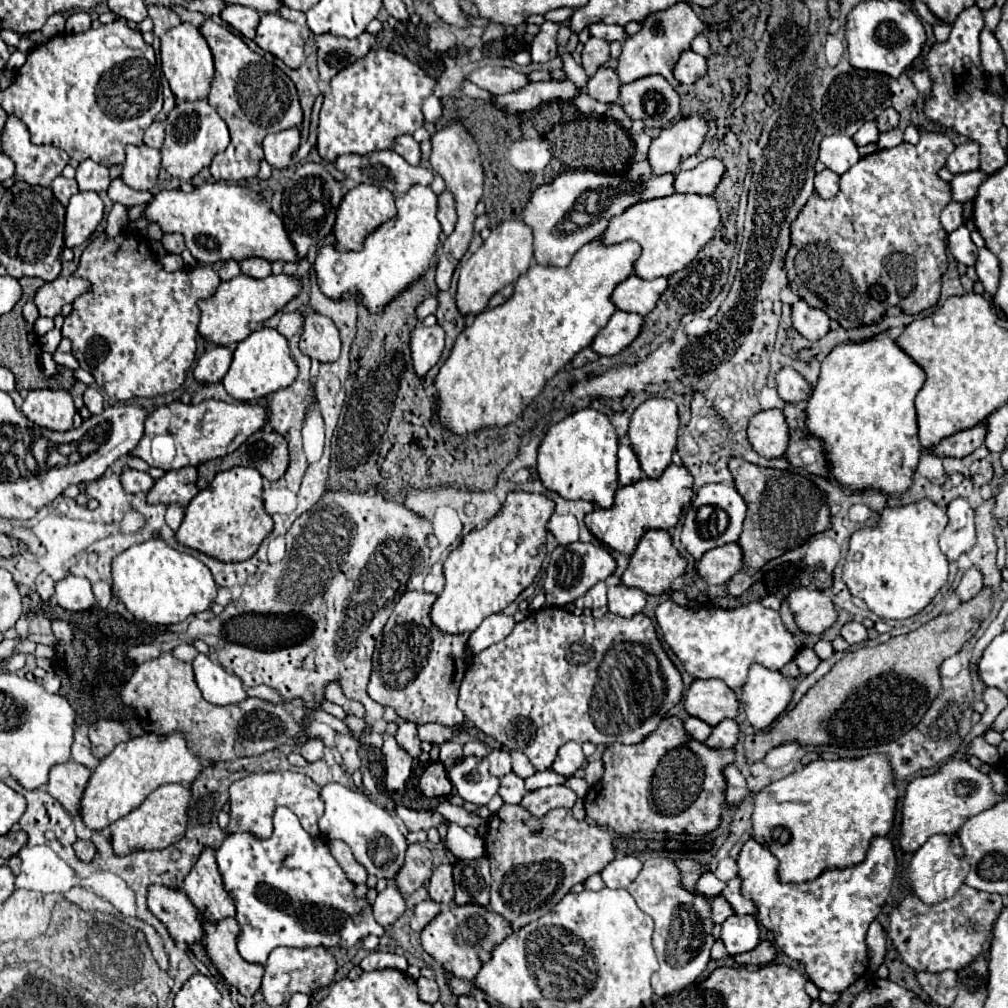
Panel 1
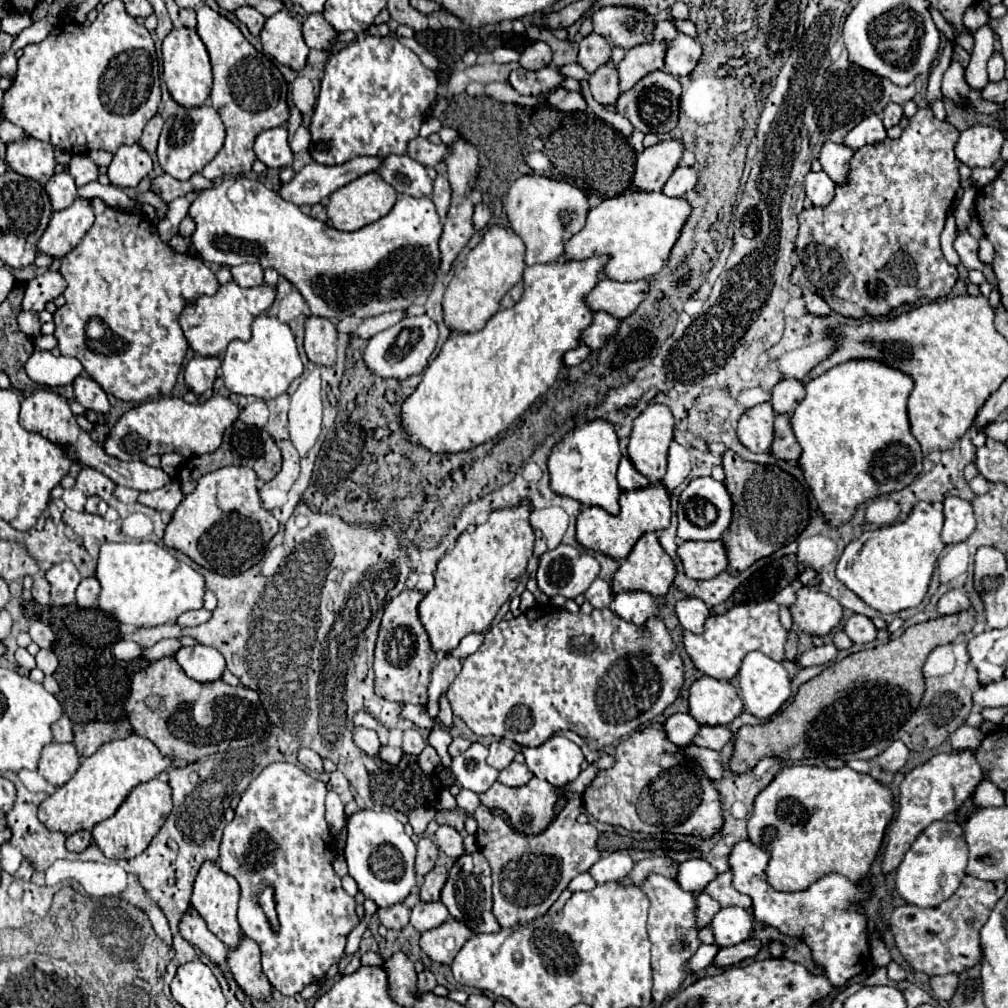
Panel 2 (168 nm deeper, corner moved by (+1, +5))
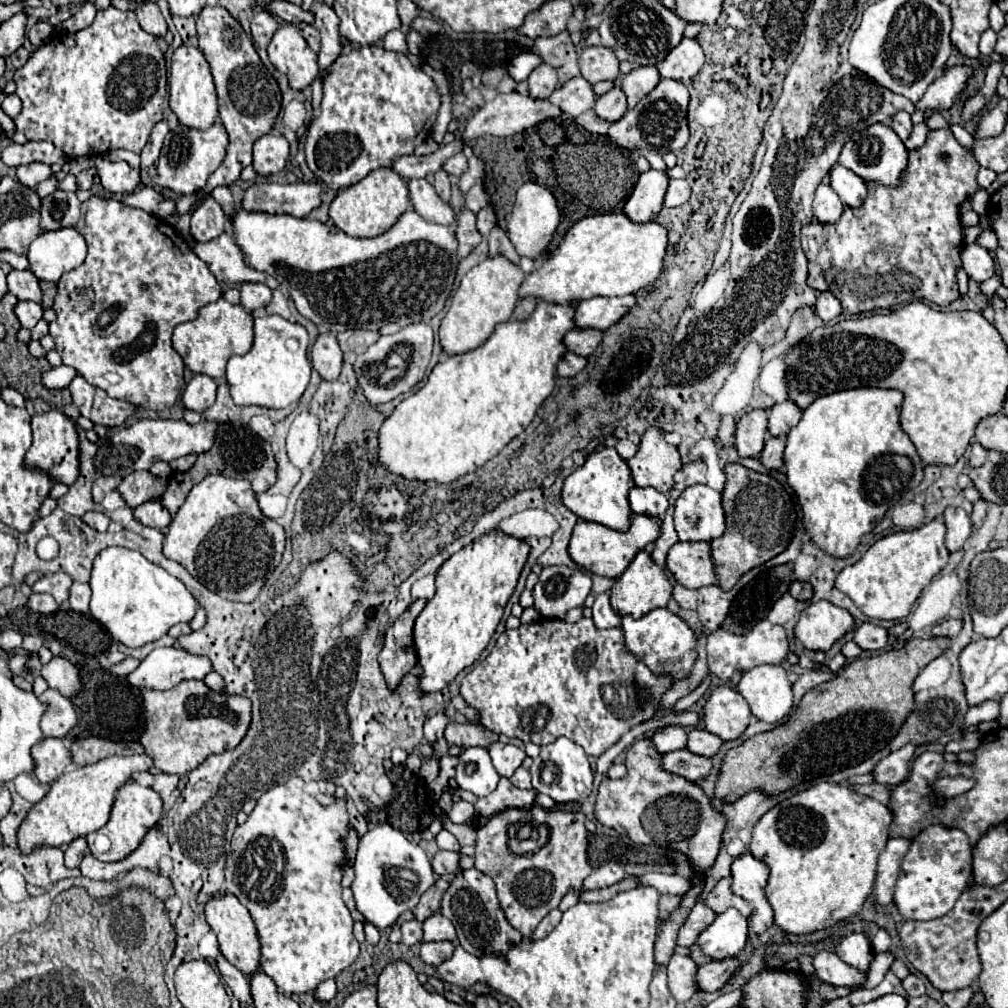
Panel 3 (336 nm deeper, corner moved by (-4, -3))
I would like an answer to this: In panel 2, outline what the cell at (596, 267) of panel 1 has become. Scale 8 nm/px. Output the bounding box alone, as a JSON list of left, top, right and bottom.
[400,257,606,453]

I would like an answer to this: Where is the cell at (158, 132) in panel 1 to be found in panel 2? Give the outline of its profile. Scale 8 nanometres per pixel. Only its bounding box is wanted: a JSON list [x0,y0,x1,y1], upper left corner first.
[140,115,162,155]

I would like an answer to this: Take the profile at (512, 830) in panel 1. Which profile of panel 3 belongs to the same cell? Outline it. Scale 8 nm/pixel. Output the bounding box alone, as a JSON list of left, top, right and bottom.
[475,809,593,937]

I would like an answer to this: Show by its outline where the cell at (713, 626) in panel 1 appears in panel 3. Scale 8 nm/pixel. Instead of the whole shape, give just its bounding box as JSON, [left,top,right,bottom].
[707,619,789,681]

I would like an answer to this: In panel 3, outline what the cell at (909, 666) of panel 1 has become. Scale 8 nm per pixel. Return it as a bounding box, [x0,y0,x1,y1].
[715,637,949,803]

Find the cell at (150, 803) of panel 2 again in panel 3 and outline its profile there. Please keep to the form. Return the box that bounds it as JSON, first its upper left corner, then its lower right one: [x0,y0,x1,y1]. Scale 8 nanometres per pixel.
[87,783,163,863]

